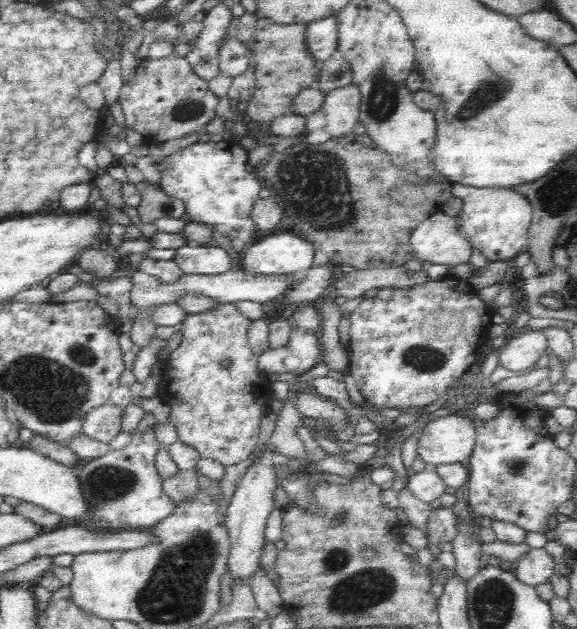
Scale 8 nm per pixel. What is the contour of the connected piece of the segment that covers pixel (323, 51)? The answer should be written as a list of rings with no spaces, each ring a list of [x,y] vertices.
[[[323,18],[307,24],[308,50],[318,62],[325,61],[337,53],[339,22],[337,18]]]

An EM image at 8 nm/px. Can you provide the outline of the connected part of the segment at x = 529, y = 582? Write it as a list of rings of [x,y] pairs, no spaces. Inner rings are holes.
[[[528,548],[516,564],[516,573],[520,582],[526,586],[538,586],[555,574],[556,561],[544,548]]]

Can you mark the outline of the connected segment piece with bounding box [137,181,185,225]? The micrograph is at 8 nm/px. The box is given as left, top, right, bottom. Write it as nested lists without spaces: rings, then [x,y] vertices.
[[[146,181],[138,183],[137,187],[142,193],[142,202],[137,211],[143,224],[155,225],[162,217],[179,217],[184,211],[185,204],[180,199],[168,196],[162,189],[156,189],[154,184]]]

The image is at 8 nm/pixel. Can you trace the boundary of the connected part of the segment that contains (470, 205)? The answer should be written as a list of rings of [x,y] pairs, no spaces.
[[[453,184],[451,193],[463,200],[463,209],[458,215],[462,231],[473,249],[490,262],[508,261],[528,248],[533,208],[524,195],[513,188],[474,188],[458,184]]]

